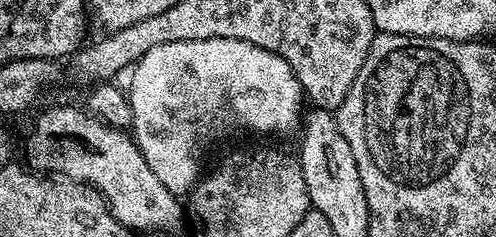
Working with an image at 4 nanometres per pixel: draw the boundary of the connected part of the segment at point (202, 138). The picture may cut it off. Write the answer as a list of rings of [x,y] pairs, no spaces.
[[[211,38],[201,39],[197,42],[169,42],[161,46],[152,47],[146,51],[139,61],[134,63],[130,70],[131,89],[129,88],[129,100],[131,103],[131,123],[130,132],[135,139],[135,146],[145,155],[145,163],[153,170],[153,175],[169,187],[169,191],[176,195],[190,194],[198,183],[203,169],[203,144],[210,137],[223,137],[226,133],[231,133],[240,125],[243,129],[252,129],[255,133],[287,133],[290,129],[298,130],[301,125],[301,114],[305,109],[305,94],[303,88],[299,86],[297,75],[293,75],[293,67],[281,59],[281,55],[273,55],[273,51],[265,51],[253,43],[245,43],[241,39],[233,38]]]

